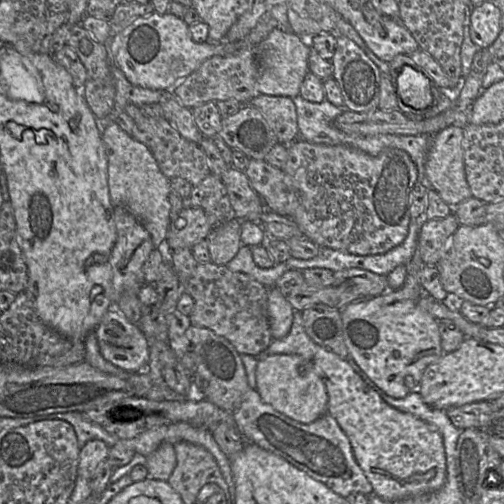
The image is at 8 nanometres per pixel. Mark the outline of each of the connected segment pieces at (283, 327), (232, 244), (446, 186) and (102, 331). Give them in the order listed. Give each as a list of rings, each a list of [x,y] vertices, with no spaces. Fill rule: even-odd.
[[[268,287],[268,315],[273,339],[282,339],[291,330],[295,310],[276,287]]]
[[[233,217],[212,229],[207,237],[208,249],[212,263],[226,265],[242,246],[241,220]]]
[[[451,125],[439,131],[430,141],[425,162],[427,185],[451,207],[456,207],[472,196],[465,176],[462,139],[462,127]]]
[[[108,311],[94,330],[102,356],[121,370],[141,372],[149,362],[149,341],[120,311]]]

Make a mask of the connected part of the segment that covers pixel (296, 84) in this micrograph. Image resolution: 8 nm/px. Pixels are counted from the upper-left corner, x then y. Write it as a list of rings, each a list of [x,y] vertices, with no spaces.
[[[275,27],[257,46],[257,90],[259,94],[297,97],[306,74],[309,72],[310,53],[308,39],[293,32],[284,32]]]

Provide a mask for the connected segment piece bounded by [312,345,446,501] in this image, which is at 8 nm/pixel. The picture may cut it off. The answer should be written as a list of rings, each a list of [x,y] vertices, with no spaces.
[[[318,345],[312,363],[326,387],[327,413],[337,421],[349,439],[354,458],[371,483],[374,495],[386,501],[395,501],[434,492],[443,486],[446,479],[445,449],[443,438],[433,425],[387,404],[347,361],[334,352]]]

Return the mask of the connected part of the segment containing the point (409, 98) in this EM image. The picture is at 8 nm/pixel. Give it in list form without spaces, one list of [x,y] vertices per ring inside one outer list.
[[[403,66],[396,78],[396,96],[413,109],[424,109],[433,101],[428,78],[411,66]]]

